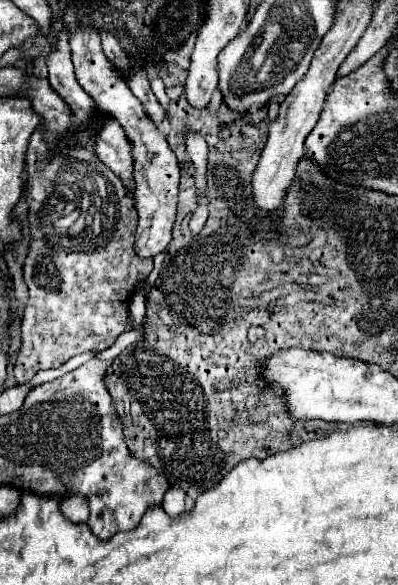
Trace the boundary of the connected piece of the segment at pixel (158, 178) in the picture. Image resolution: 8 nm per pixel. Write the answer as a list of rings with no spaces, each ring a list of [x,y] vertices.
[[[79,25],[71,37],[71,59],[75,65],[75,77],[79,85],[93,97],[97,107],[111,117],[115,117],[121,127],[127,133],[127,139],[131,141],[133,151],[133,181],[135,181],[135,207],[139,213],[139,225],[137,225],[137,239],[135,239],[135,251],[139,257],[155,257],[161,253],[169,241],[171,241],[171,227],[175,221],[175,207],[177,207],[177,193],[179,193],[179,177],[181,169],[177,163],[175,153],[169,149],[165,135],[159,131],[159,127],[151,121],[151,117],[145,113],[141,101],[131,93],[115,65],[105,57],[101,49],[101,37],[99,31],[93,25]]]

